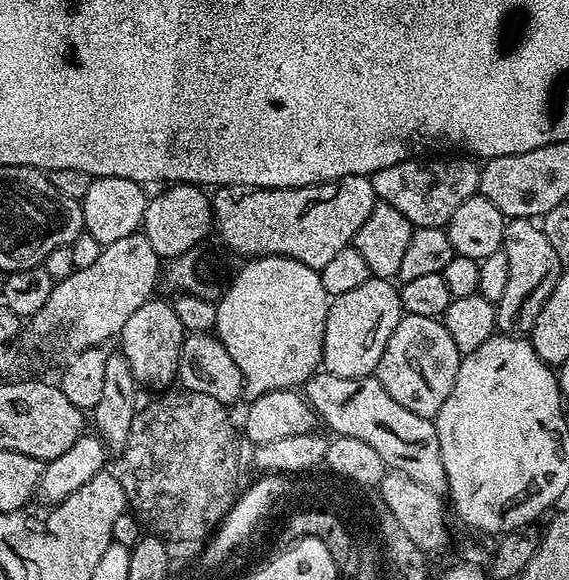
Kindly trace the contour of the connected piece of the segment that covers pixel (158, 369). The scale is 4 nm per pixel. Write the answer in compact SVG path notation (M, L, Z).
M151 298L124 322L120 333L120 351L128 362L135 381L139 385L166 384L175 379L180 358L180 346L184 339L184 330L180 326L180 318L176 318L173 303L166 304L159 298Z

